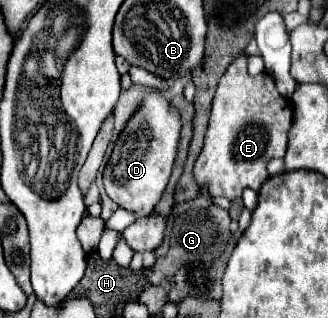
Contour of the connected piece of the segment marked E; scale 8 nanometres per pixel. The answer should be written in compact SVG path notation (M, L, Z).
M242 53L222 75L212 101L204 147L194 165L198 185L208 185L212 197L224 195L230 201L240 197L244 187L254 191L262 187L262 183L270 177L266 165L270 159L286 153L288 131L292 127L292 103L278 93L270 75L260 73L252 77L246 67L248 55Z

